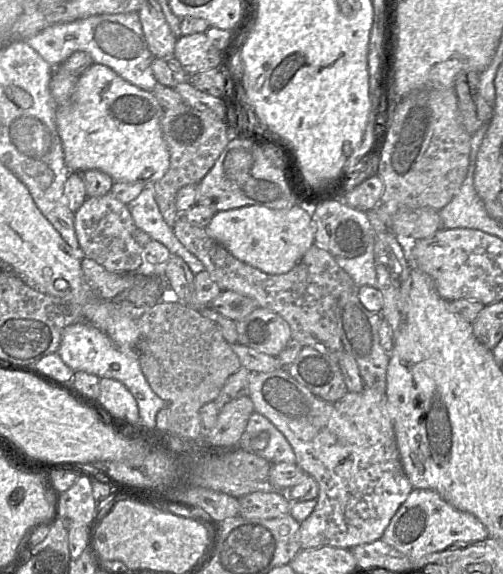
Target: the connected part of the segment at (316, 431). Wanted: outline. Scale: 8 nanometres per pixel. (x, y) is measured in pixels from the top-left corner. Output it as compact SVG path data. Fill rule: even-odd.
M285 368L274 370L272 372L251 372L249 376L249 394L248 396L254 404L256 413L262 414L268 418L277 429L286 437L296 456L296 464L302 468L308 475L313 477L319 485L319 494L317 505L310 516L300 524L300 545L301 549L312 549L323 546L333 546L336 548L351 549L357 545L368 544L380 540L384 531L388 527L391 519L396 514L401 505L406 501L413 487L405 475L397 444L392 421L389 417L386 403L385 392L367 388L360 392L347 392L347 394L337 402L330 403L315 396L305 386L289 375Z

